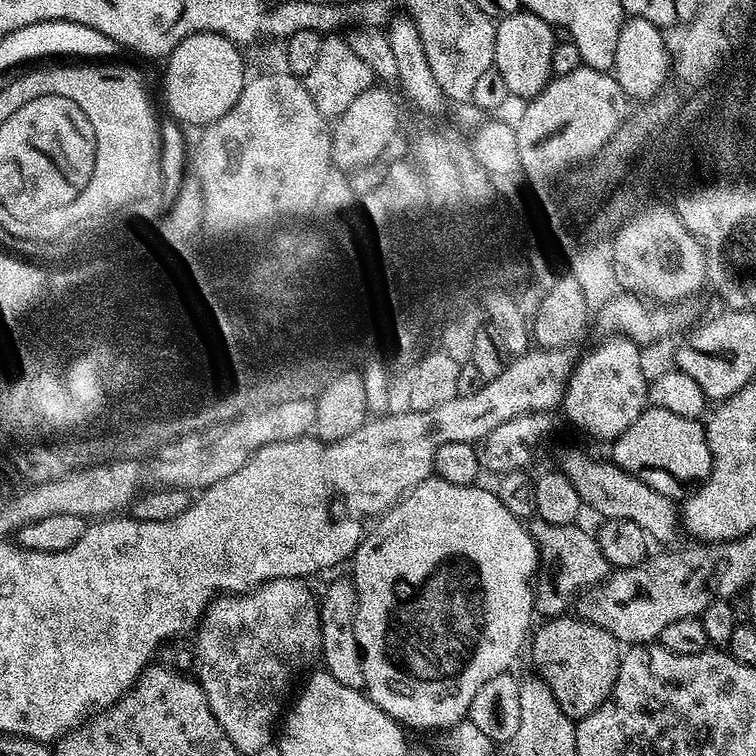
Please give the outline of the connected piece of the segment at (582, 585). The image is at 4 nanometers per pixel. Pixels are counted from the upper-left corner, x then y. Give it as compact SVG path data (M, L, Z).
M539 518L527 525L529 534L540 549L538 575L534 580L534 612L537 617L565 615L581 594L604 583L610 575L608 559L602 554L595 535L580 527L579 523L554 526Z

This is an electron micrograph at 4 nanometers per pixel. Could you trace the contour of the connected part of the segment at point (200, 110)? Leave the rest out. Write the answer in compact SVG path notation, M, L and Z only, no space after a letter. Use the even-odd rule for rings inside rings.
M196 32L193 36L187 36L166 57L168 69L164 72L164 96L168 99L169 110L173 112L169 113L185 125L188 123L203 126L213 124L215 120L222 118L222 114L226 114L226 110L230 110L230 106L234 106L234 102L238 102L246 83L244 60L240 57L240 52L241 49L230 43L225 36L219 36L213 32Z

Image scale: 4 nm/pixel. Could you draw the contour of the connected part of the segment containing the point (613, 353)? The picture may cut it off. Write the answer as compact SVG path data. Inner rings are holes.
M608 334L603 337L601 344L596 344L584 357L577 359L572 365L572 373L568 378L568 385L564 388L562 412L568 415L569 420L581 428L588 436L596 440L611 442L618 439L623 432L630 430L634 422L643 414L648 403L649 377L644 376L644 364L640 361L641 345L635 344L629 336Z

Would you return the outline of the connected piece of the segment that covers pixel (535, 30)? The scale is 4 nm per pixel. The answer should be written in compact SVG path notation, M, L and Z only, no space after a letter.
M521 10L503 17L496 25L494 38L494 66L506 82L509 97L521 96L527 102L553 79L552 55L556 45L553 25L547 24L534 13Z

